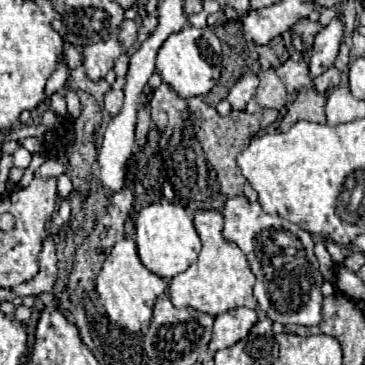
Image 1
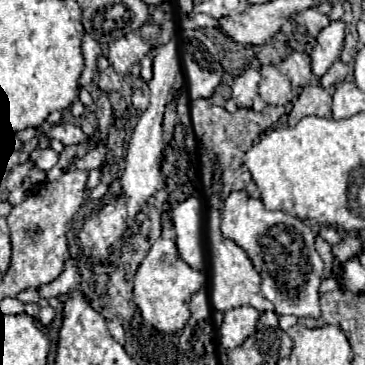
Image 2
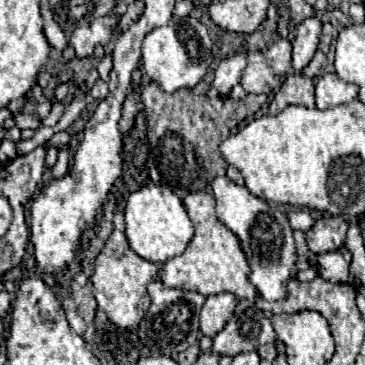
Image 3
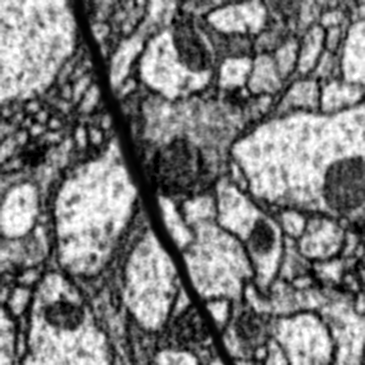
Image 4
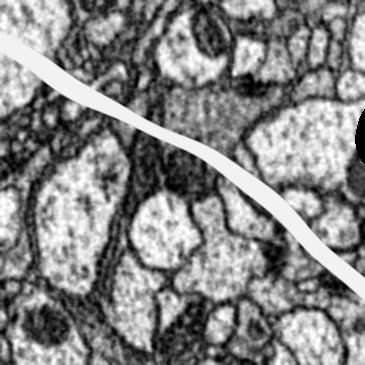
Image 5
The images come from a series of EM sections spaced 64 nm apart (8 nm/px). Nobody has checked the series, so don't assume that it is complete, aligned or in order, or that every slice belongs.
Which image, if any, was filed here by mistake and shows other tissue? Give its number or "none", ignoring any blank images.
none

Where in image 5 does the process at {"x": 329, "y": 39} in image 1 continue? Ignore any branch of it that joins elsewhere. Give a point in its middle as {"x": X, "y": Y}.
{"x": 318, "y": 46}

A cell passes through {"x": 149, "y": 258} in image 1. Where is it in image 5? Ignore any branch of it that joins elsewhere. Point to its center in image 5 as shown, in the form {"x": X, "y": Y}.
{"x": 161, "y": 233}

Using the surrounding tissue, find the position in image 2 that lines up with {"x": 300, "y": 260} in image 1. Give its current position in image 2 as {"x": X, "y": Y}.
{"x": 307, "y": 256}

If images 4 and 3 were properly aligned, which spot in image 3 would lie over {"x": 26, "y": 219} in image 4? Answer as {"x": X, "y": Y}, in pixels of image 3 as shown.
{"x": 1, "y": 226}

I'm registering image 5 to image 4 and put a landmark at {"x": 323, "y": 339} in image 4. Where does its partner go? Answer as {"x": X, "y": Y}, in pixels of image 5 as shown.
{"x": 332, "y": 341}

